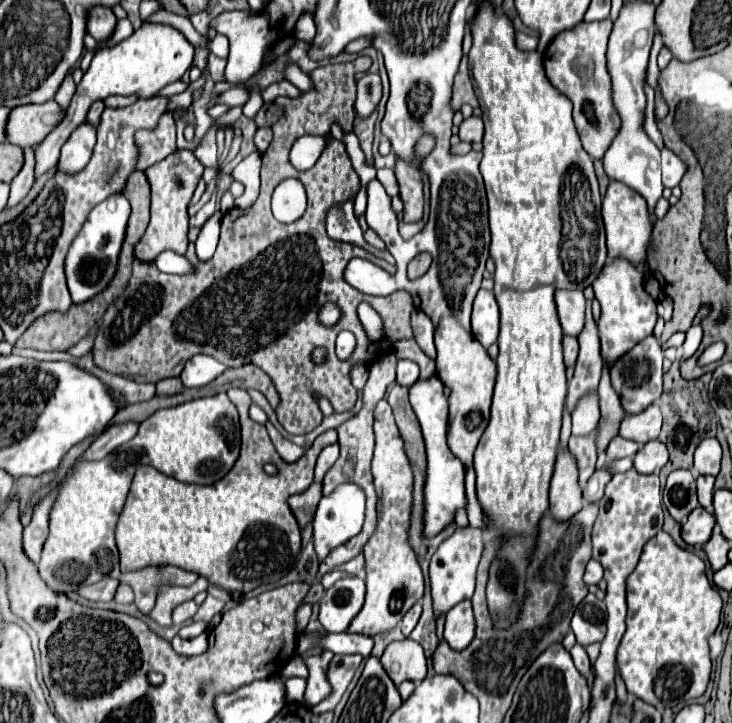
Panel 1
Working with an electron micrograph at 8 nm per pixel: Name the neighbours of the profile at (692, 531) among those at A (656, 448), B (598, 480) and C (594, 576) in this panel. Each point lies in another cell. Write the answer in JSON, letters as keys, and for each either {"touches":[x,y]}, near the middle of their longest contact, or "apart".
{"A":"apart","B":"apart","C":"apart"}

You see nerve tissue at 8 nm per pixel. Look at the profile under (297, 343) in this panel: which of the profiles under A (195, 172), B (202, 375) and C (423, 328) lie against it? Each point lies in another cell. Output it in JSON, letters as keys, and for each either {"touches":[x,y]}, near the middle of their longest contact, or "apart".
{"A":{"touches":[147,224]},"B":{"touches":[204,354]},"C":{"touches":[410,322]}}

